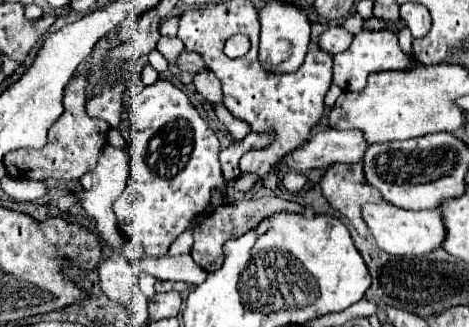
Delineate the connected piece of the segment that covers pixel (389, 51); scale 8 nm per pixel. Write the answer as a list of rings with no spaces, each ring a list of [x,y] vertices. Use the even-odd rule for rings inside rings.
[[[389,29],[381,31],[361,31],[355,35],[351,47],[333,57],[333,81],[343,91],[363,91],[367,85],[367,77],[375,71],[391,71],[391,69],[407,69],[415,57],[405,53],[399,47],[397,35]]]

